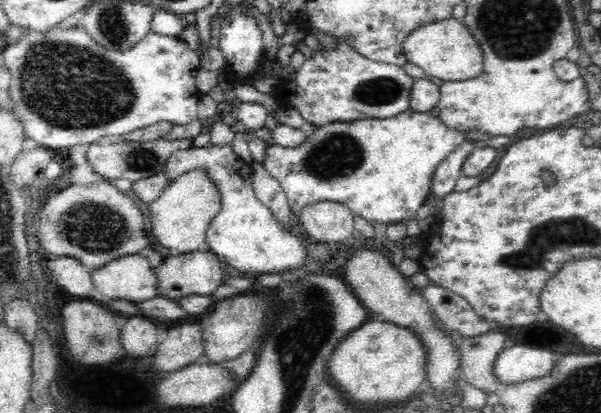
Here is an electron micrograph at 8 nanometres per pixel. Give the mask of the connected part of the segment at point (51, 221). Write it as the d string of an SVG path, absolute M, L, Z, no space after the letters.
M111 181L95 185L61 185L44 200L37 216L37 238L40 247L52 257L77 258L90 271L95 271L115 258L139 254L150 246L145 233L143 217L133 201L118 191Z

